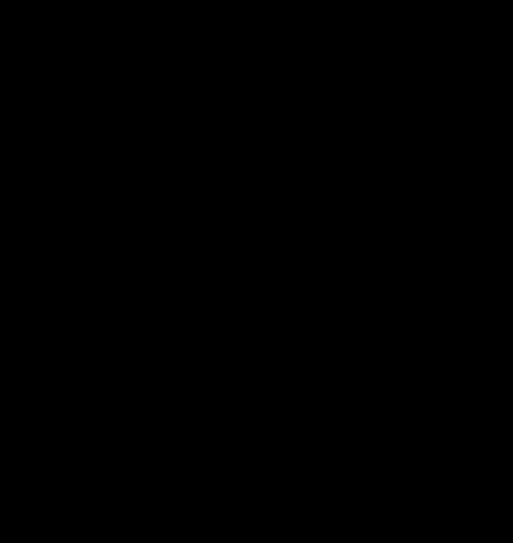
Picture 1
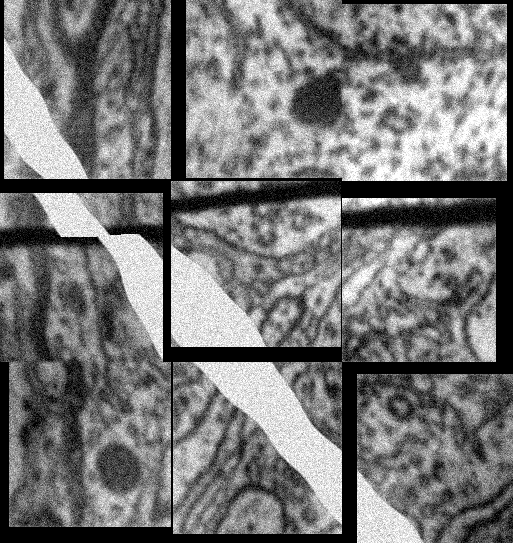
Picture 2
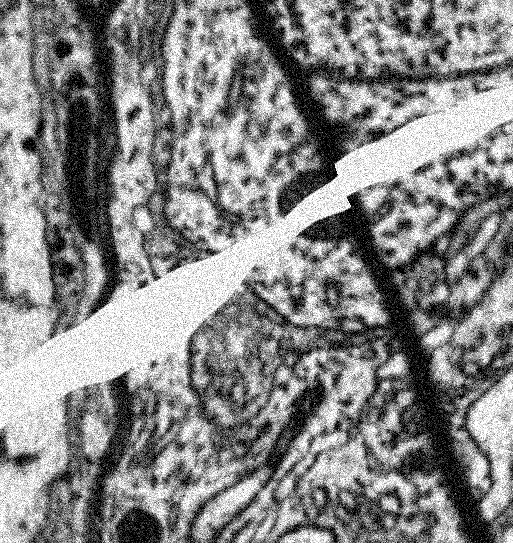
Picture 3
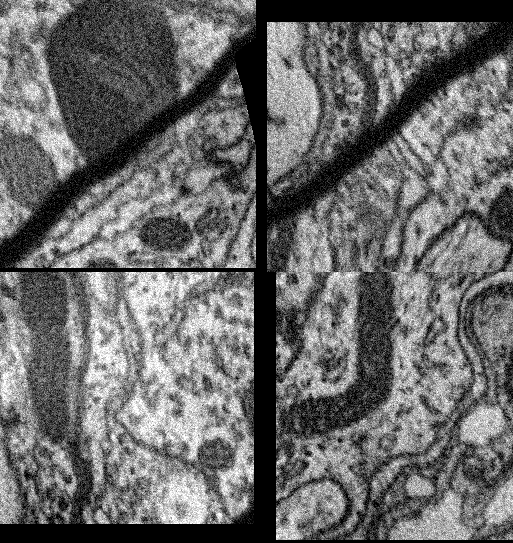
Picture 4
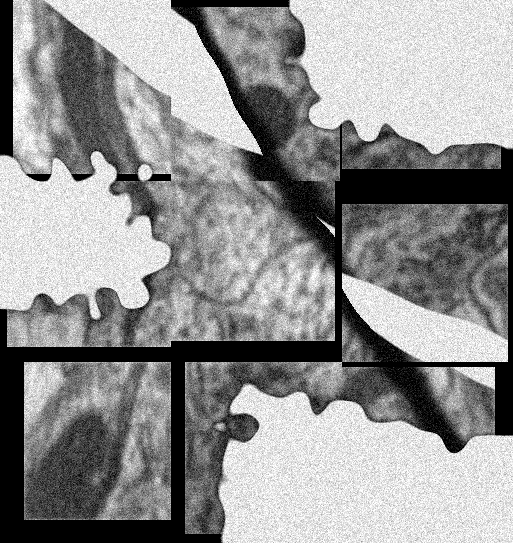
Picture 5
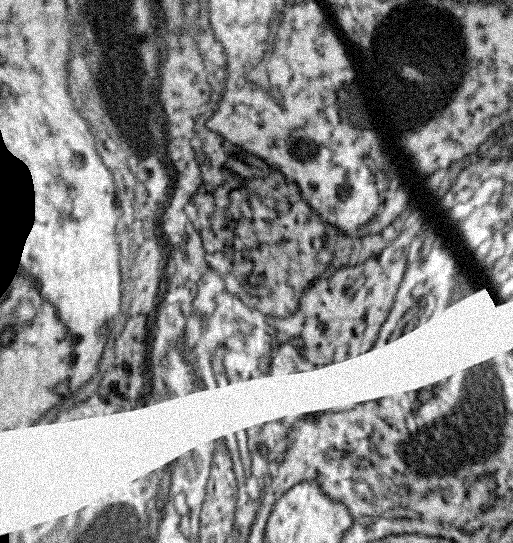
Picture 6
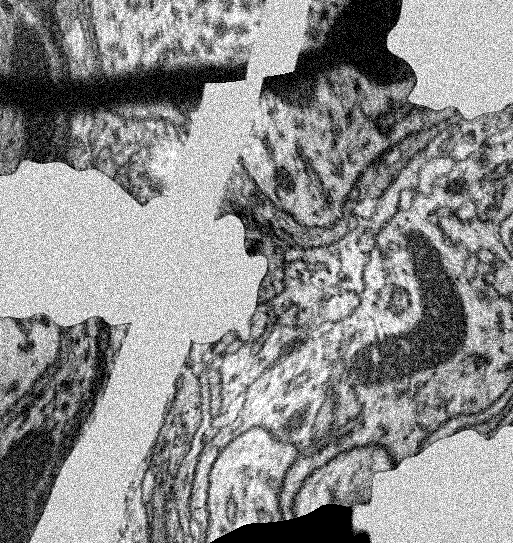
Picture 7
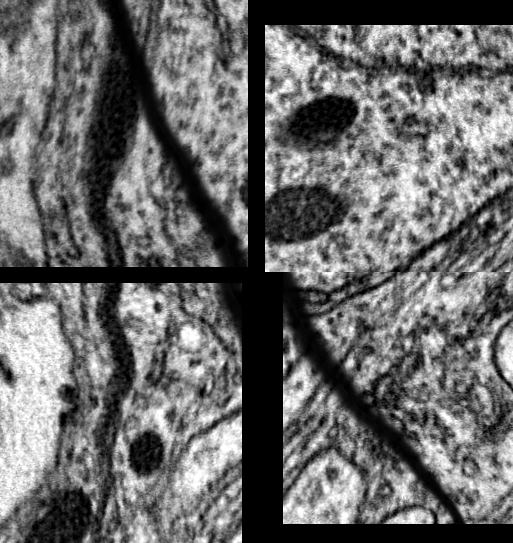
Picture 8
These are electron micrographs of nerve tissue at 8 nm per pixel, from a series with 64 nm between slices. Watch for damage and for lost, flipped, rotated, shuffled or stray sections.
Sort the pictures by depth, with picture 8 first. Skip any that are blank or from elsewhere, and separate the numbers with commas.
8, 2, 3, 5, 6, 7, 4

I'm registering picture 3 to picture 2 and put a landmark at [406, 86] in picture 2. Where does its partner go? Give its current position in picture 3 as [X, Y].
[366, 107]

